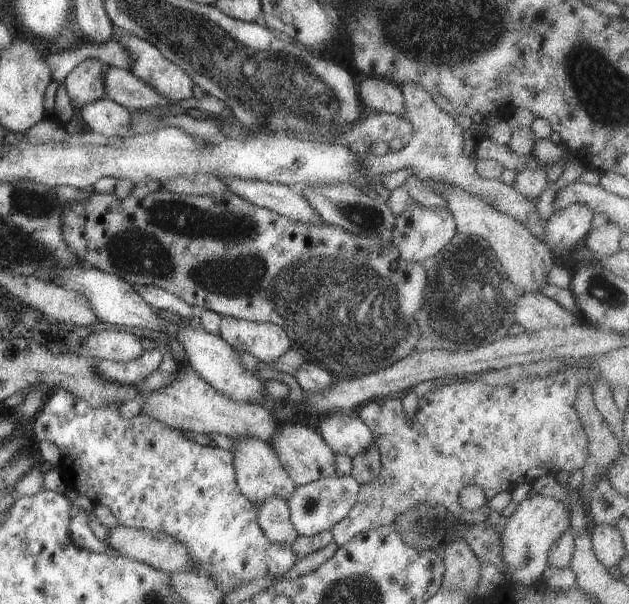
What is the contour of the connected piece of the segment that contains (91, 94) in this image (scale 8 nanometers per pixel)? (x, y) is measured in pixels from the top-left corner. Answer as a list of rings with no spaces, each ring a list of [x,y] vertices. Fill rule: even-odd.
[[[87,59],[75,66],[64,79],[65,89],[69,95],[74,109],[79,110],[83,104],[103,98],[105,86],[103,86],[103,72],[107,64],[97,59]]]

